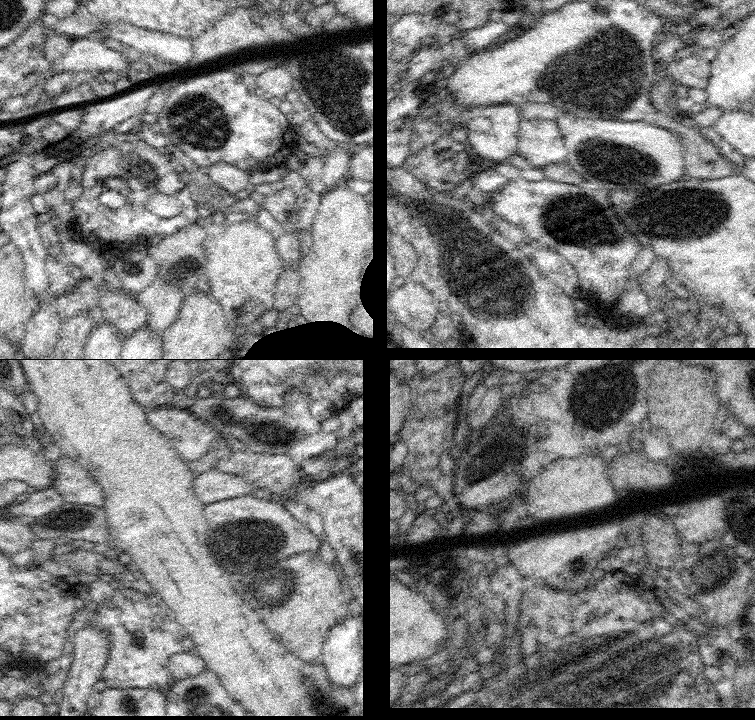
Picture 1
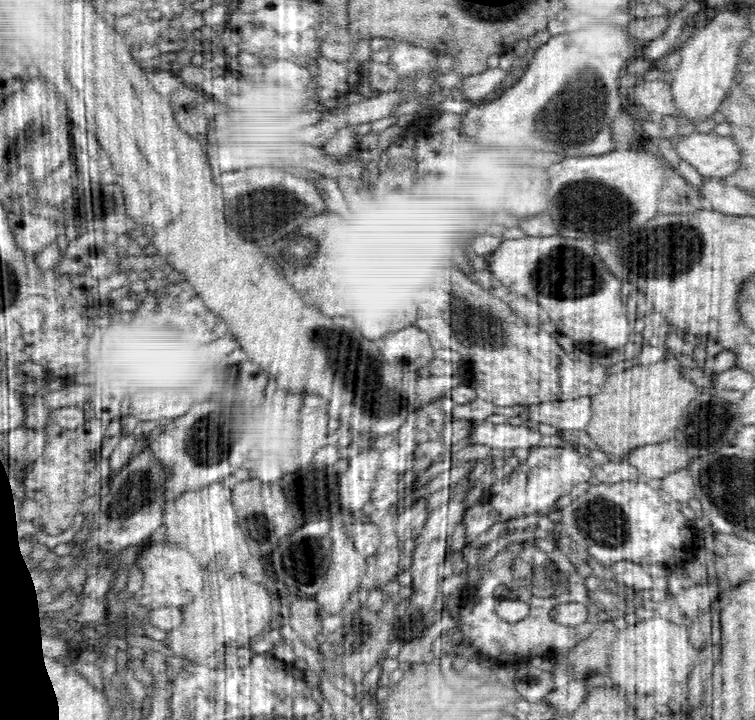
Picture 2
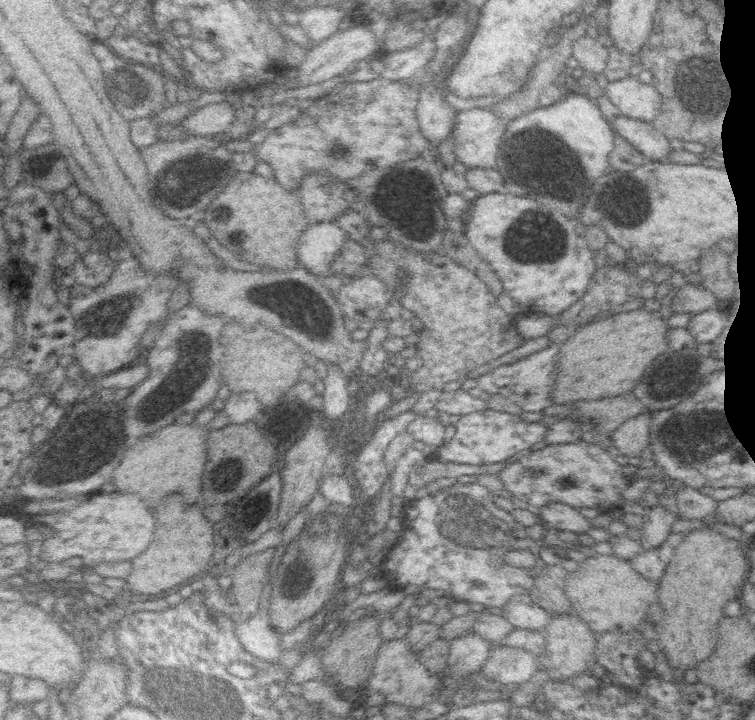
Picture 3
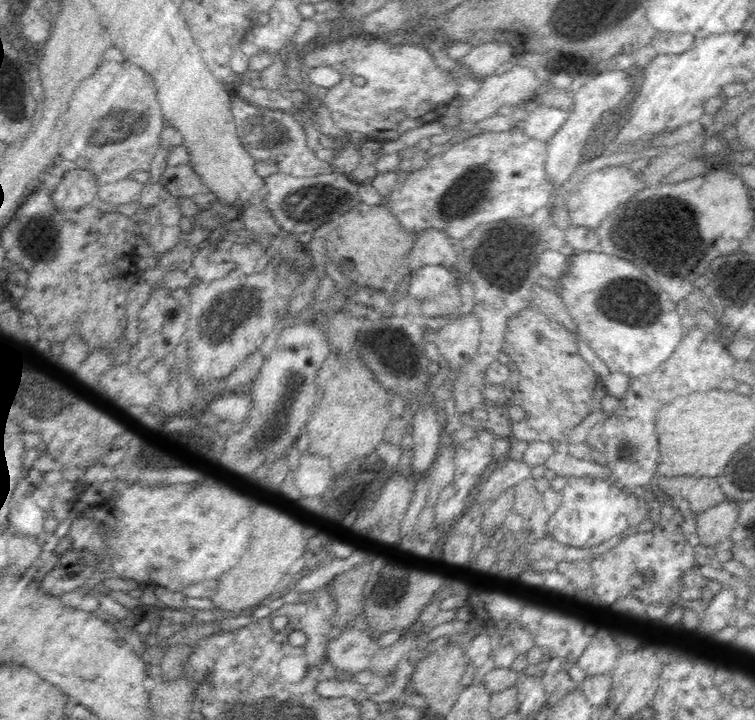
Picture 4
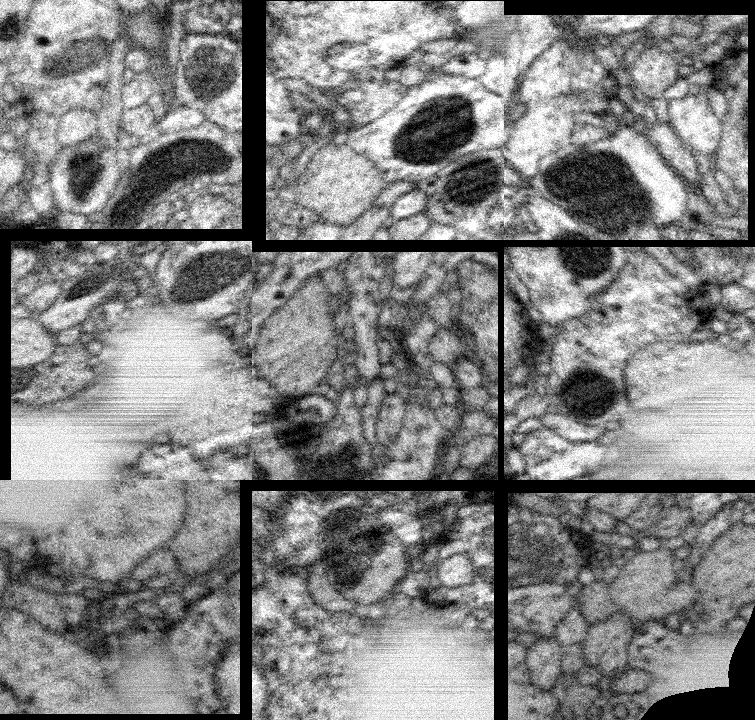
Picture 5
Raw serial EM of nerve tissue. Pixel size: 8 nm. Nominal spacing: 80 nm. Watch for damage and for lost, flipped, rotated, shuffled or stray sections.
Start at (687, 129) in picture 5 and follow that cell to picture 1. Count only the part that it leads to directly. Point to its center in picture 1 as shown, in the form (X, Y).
(750, 133)

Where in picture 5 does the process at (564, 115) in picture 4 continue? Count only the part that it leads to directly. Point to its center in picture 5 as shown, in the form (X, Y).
(498, 74)

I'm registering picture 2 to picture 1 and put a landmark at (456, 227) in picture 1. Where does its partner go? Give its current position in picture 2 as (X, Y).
(449, 286)

